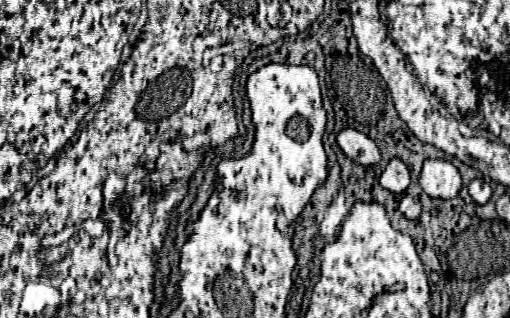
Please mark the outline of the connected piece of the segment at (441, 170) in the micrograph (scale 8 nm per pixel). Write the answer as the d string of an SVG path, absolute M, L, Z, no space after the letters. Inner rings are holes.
M428 159L420 173L420 187L434 199L452 199L460 193L462 179L450 161Z

